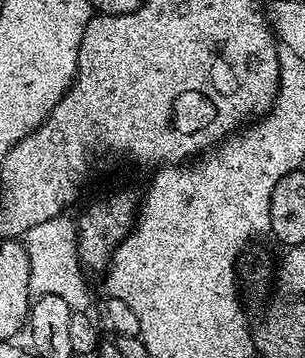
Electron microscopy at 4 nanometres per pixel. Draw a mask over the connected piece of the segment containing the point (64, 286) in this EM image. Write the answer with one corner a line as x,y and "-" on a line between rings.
61,213
52,220
44,220
44,224
36,224
36,228
28,228
24,236
30,273
30,292
34,296
40,294
60,296
60,300
68,303
71,312
86,312
91,309
90,286
86,283
87,275
78,261
75,219
66,217
65,213

